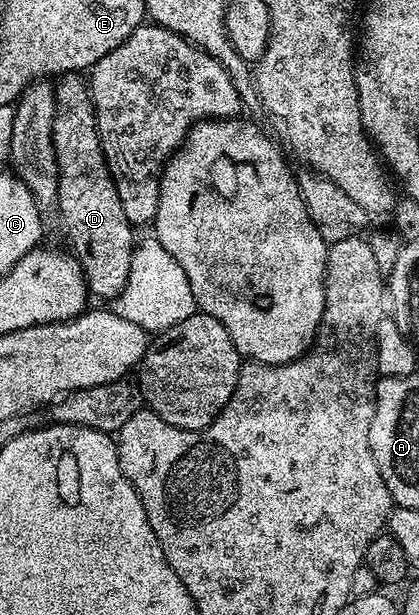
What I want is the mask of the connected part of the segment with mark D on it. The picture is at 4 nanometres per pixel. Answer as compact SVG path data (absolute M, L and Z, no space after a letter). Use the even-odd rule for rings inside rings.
M67 73L57 78L54 85L52 143L58 164L56 210L62 216L72 256L82 268L89 292L95 298L116 299L120 291L124 291L124 283L128 283L136 248L136 229L130 224L128 215L124 215L114 176L106 162L90 86L85 76Z

